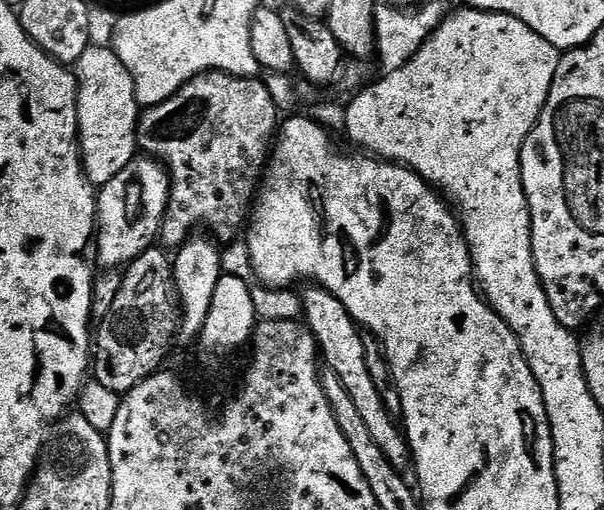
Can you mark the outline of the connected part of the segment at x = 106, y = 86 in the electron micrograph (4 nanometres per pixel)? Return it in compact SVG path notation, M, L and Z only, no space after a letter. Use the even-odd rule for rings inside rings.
M110 45L87 47L86 52L78 58L73 72L74 78L78 80L78 146L82 148L82 167L86 171L86 180L99 189L116 177L139 154L140 108L136 101L136 89L132 81L132 73L128 73L128 69L124 69L124 61L120 61L120 57L116 57L114 48Z

